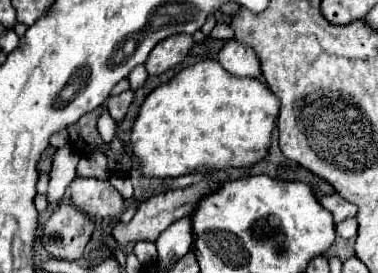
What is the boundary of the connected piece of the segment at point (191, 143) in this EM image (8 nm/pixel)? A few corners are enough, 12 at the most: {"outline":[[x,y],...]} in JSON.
{"outline":[[206,59],[132,125],[144,177],[248,167],[280,101]]}

